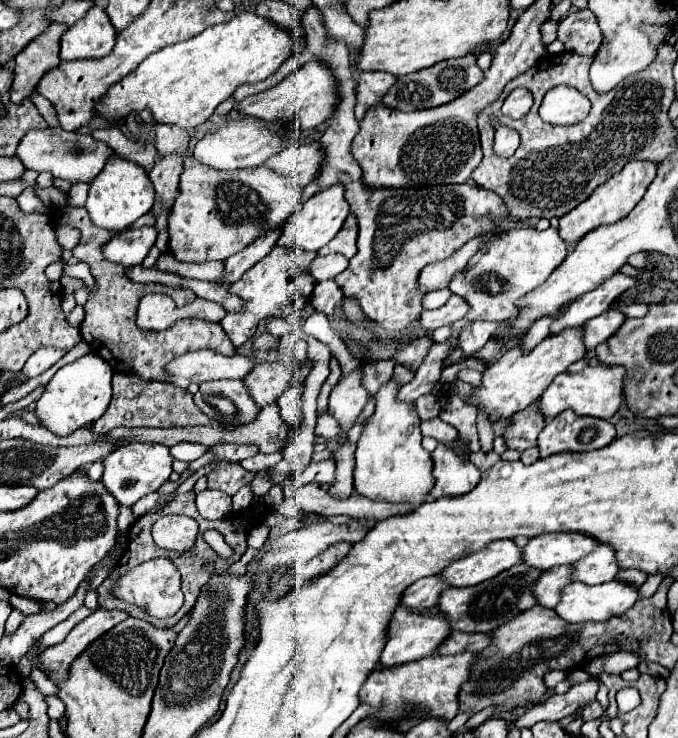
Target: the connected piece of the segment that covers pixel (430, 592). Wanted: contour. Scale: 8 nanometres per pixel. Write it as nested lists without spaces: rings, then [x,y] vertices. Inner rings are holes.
[[[436,575],[418,579],[404,589],[404,593],[400,597],[400,605],[406,609],[412,609],[412,611],[430,609],[434,605],[434,599],[438,599],[438,595],[444,589],[448,589],[446,583],[442,583],[442,579],[438,579]]]

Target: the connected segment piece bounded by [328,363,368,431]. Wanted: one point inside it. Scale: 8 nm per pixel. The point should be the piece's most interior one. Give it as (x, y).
(348, 397)

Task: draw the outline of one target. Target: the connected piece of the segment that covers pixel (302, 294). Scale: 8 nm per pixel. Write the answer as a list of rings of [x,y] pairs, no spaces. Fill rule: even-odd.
[[[274,247],[260,263],[256,263],[252,269],[248,269],[244,275],[242,275],[242,279],[238,279],[236,283],[232,283],[230,287],[228,287],[228,293],[232,293],[232,295],[238,295],[240,299],[242,299],[242,307],[240,307],[240,311],[238,313],[226,313],[224,315],[224,319],[220,321],[220,325],[222,325],[222,329],[226,331],[226,335],[228,335],[228,339],[232,341],[232,345],[234,347],[240,347],[242,343],[246,343],[254,333],[256,333],[256,327],[258,327],[258,323],[262,321],[262,319],[266,319],[266,317],[284,317],[284,319],[288,319],[288,321],[294,321],[294,319],[290,319],[290,313],[284,313],[284,307],[294,307],[296,311],[298,309],[304,309],[306,307],[306,303],[308,303],[308,299],[312,297],[312,291],[314,291],[314,281],[308,277],[308,273],[304,271],[308,265],[310,265],[310,259],[314,259],[314,253],[298,253],[298,251],[294,251],[294,249],[286,249],[286,247]]]

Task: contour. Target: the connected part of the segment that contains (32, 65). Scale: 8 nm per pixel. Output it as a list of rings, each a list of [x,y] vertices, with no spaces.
[[[52,23],[44,33],[40,33],[36,39],[32,39],[30,45],[26,45],[16,55],[16,67],[14,67],[14,83],[10,87],[10,101],[22,103],[28,99],[38,83],[38,79],[58,67],[60,63],[60,37],[66,31],[66,25]]]

